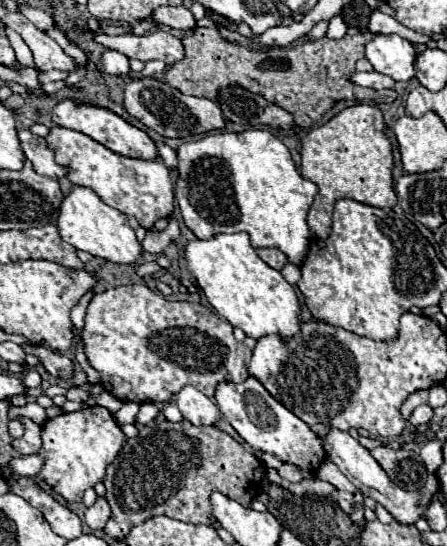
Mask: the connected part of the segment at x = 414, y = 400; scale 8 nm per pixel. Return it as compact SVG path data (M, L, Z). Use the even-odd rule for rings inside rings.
M421 389L421 391L415 391L415 393L411 393L407 399L405 399L405 403L403 403L403 407L401 407L401 413L403 413L403 417L407 419L409 415L411 415L411 411L415 409L415 407L419 407L419 405L423 405L427 401L427 391L425 389Z

